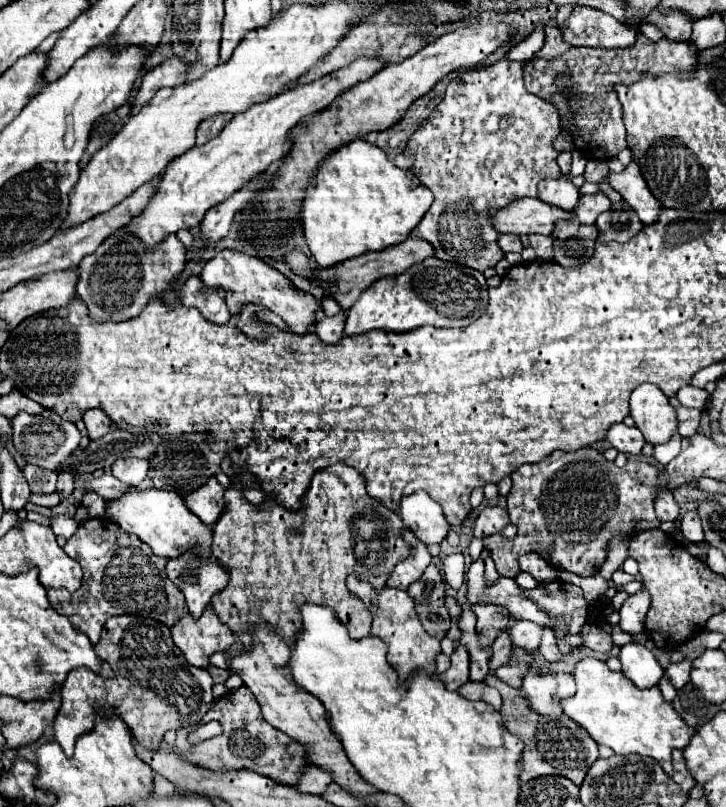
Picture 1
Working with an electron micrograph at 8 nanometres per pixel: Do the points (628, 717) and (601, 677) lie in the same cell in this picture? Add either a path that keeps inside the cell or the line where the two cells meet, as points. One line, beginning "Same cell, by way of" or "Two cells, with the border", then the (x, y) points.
Same cell, by way of (612, 721)

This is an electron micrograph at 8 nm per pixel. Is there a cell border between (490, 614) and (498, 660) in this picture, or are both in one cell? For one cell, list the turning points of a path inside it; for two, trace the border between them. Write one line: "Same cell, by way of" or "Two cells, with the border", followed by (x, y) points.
Two cells, with the border (492, 646), (493, 642), (500, 636), (500, 634), (502, 634), (507, 629), (507, 624), (510, 617)

